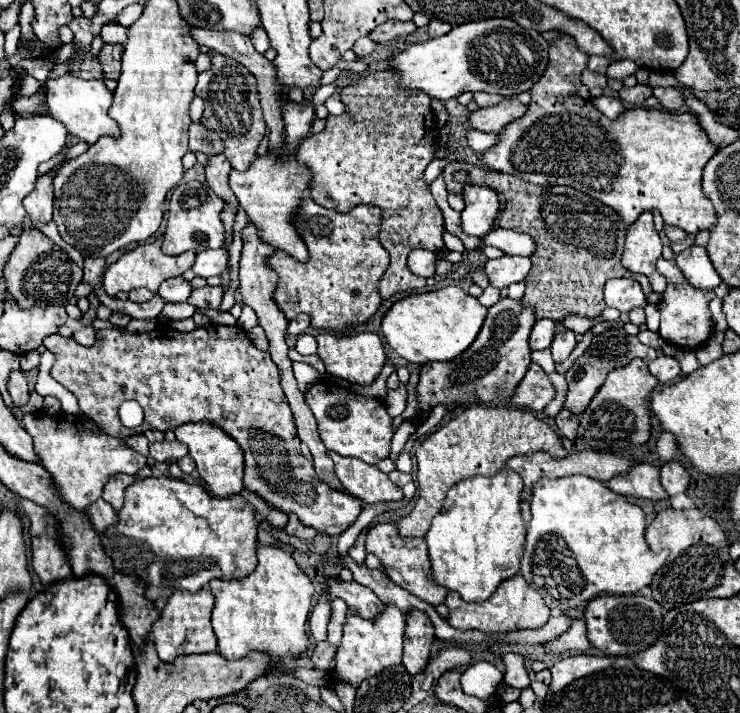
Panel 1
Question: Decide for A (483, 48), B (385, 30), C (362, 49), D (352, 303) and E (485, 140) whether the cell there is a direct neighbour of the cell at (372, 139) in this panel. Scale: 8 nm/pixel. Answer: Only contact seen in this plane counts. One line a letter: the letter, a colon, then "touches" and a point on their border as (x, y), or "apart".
A: touches (406, 88)
B: apart
C: apart
D: touches (338, 209)
E: apart

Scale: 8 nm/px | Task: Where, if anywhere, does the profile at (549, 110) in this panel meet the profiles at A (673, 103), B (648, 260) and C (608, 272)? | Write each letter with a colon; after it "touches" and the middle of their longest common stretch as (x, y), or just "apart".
A: touches (668, 110)
B: touches (639, 216)
C: touches (591, 197)

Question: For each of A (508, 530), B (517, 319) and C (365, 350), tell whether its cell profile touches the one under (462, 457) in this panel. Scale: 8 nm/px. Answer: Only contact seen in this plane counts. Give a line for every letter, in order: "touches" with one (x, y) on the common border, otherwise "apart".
A: touches (454, 485)
B: touches (487, 405)
C: apart

